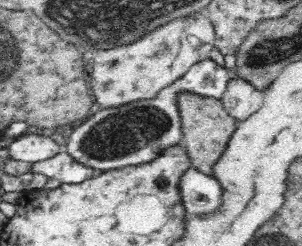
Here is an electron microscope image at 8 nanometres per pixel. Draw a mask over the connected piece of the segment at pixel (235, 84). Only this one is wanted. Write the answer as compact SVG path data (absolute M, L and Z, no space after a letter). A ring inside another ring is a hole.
M240 76L229 80L221 101L231 116L242 121L263 106L264 93L264 90L259 90L252 82Z

